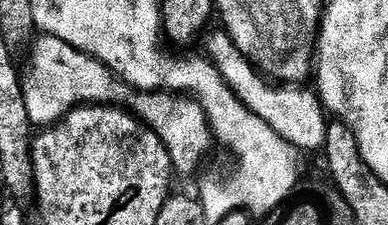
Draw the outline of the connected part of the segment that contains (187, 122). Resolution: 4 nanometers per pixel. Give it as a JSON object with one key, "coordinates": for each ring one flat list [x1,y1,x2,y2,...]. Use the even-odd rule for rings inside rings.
{"coordinates":[[41,34,39,38,37,38,35,42,31,44,30,50,32,50,32,56,30,56,28,59,28,68,26,68,25,71,23,68,22,86,24,88,24,101,26,103,26,109,28,110,28,118,33,124,35,124,37,128,43,129,63,119,64,116,67,115,73,107,78,107,81,105,127,105,134,112,136,118,139,119,140,122,144,124,144,126,152,128,152,130,156,132,157,137,163,141,164,148,168,150,168,155,172,159,173,172,180,174,181,171,181,173,184,175,194,174,195,171,199,169,200,162,202,162,203,159,207,157,208,150,211,149,212,145,214,146,214,138,212,130,208,126,207,115,195,98,185,97,183,94,180,93,153,93,151,91,145,91,143,89,133,89,129,87,123,79,119,79,119,77,114,72,112,72,112,70,109,69,106,64,98,62,98,60,94,57,90,57,86,53,82,53,81,51,79,51,78,49,74,49,70,45,66,45,66,41,62,41,59,35]]}

